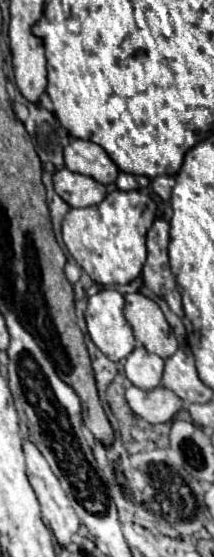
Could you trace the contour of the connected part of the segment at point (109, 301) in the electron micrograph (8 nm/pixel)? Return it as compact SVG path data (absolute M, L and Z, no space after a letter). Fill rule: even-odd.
M114 288L90 296L86 324L92 342L112 362L124 360L136 346L132 328L124 318L124 296Z

